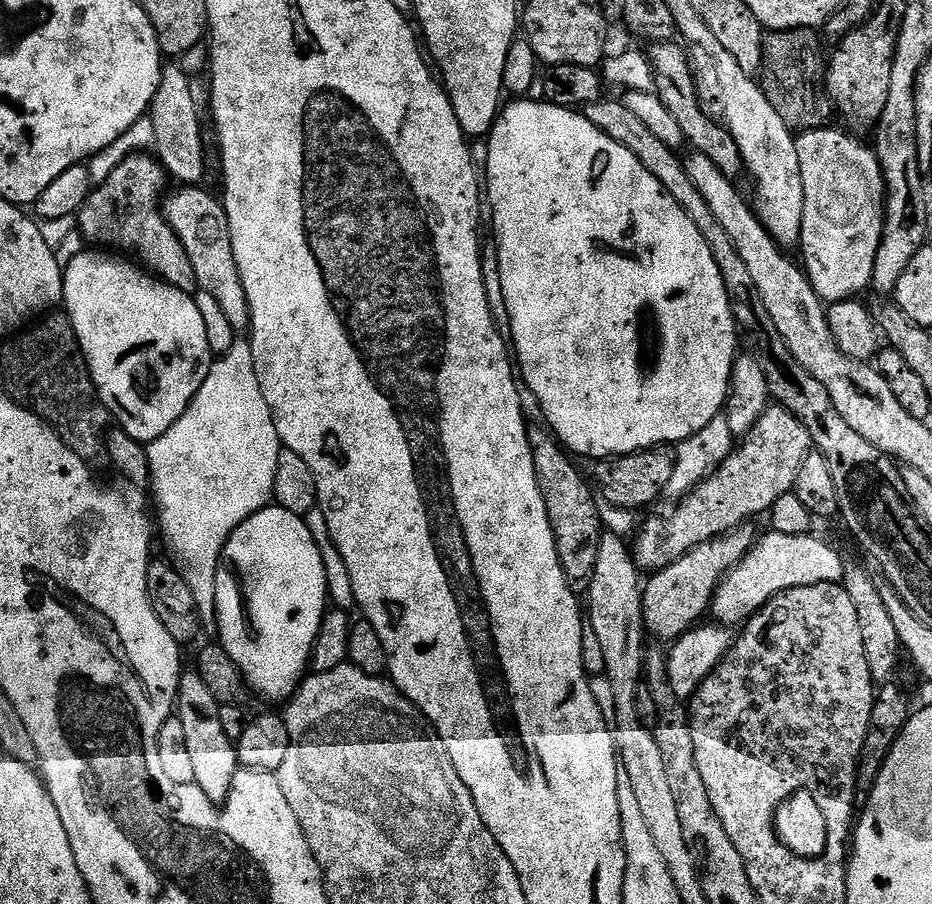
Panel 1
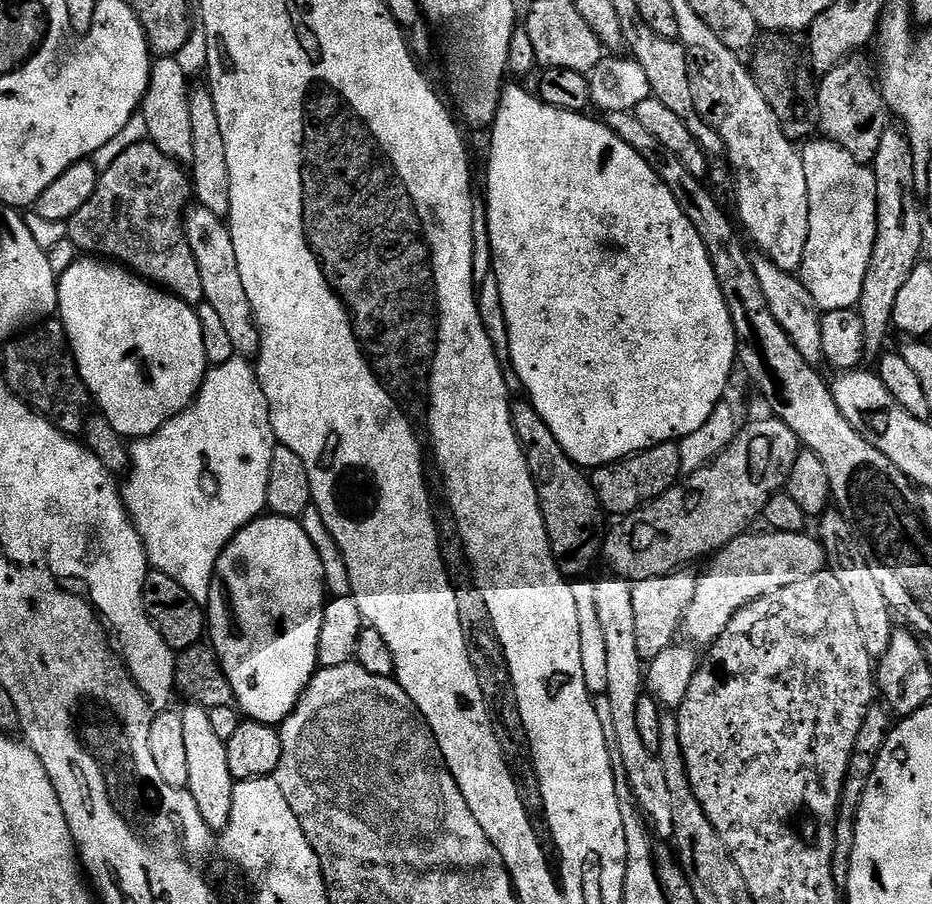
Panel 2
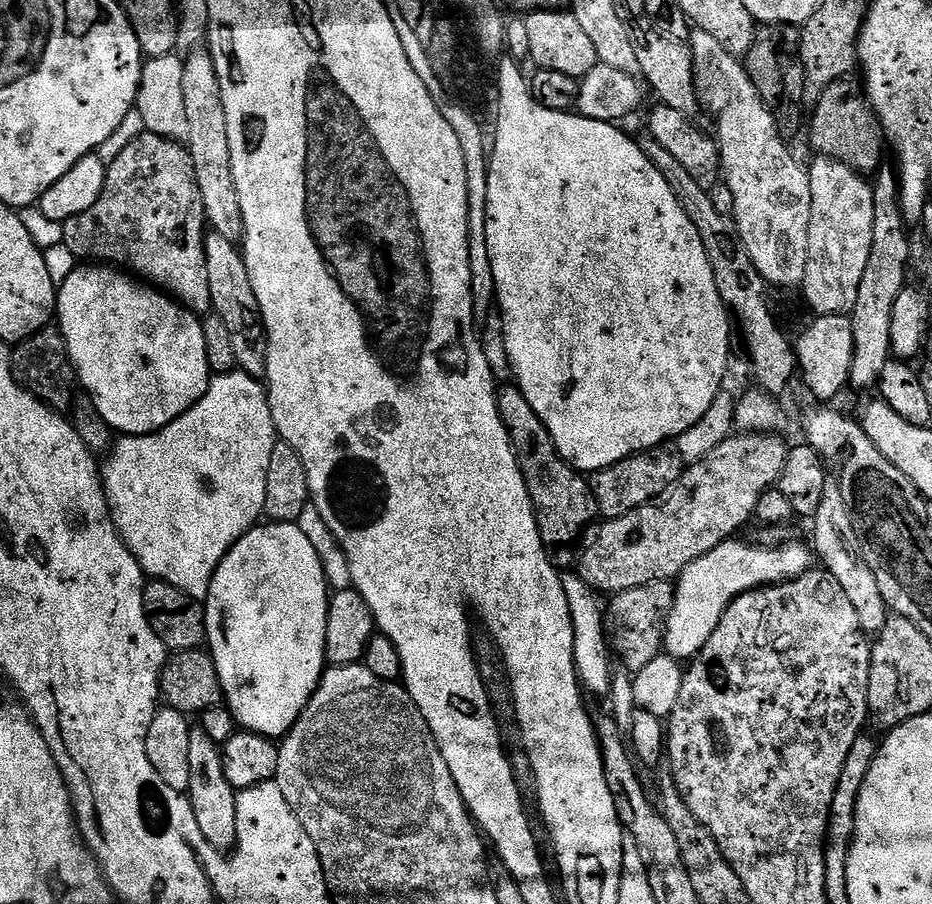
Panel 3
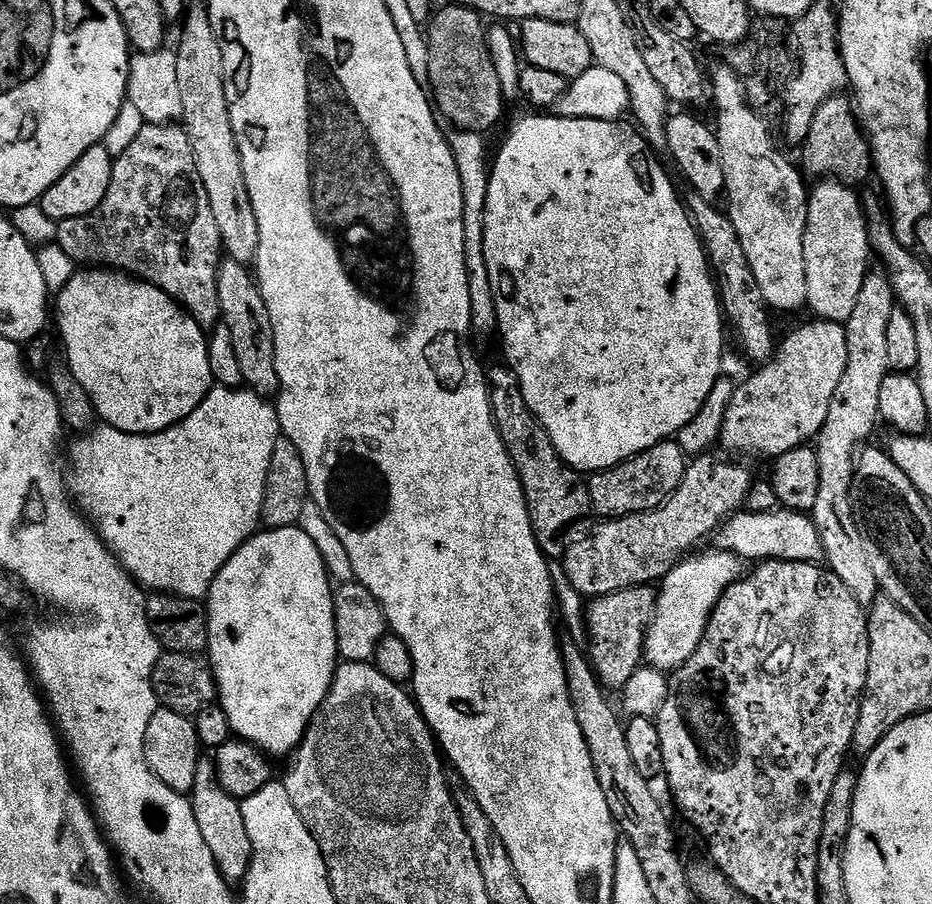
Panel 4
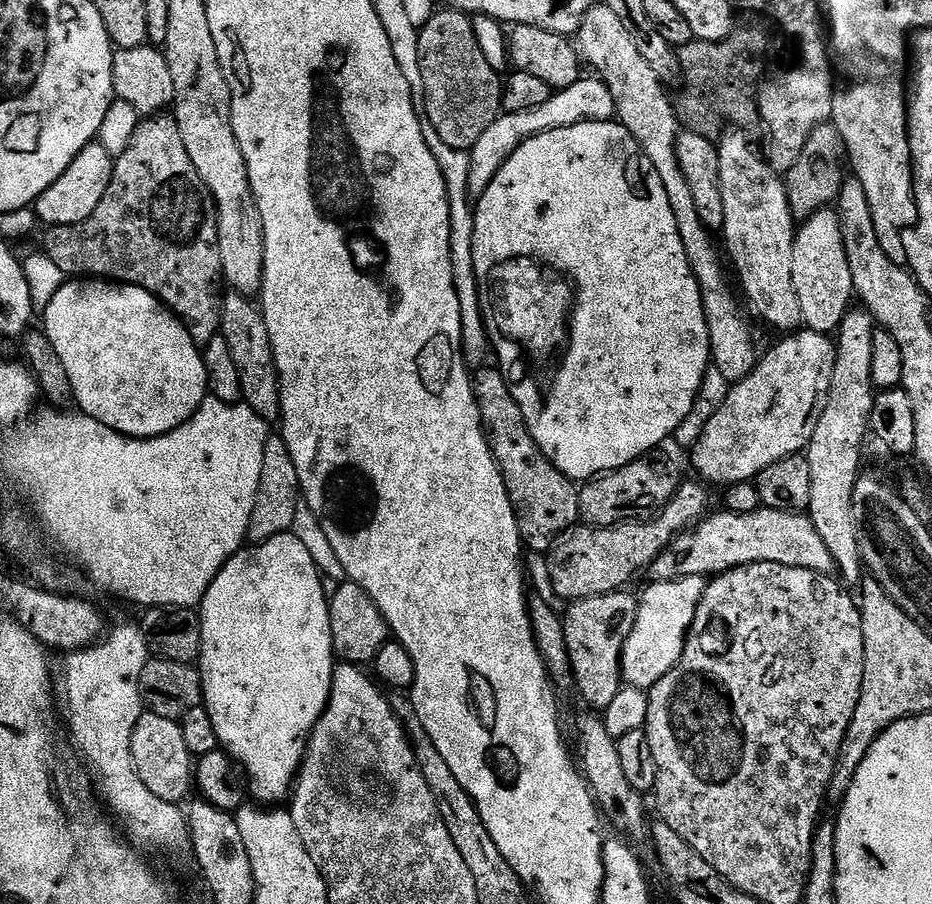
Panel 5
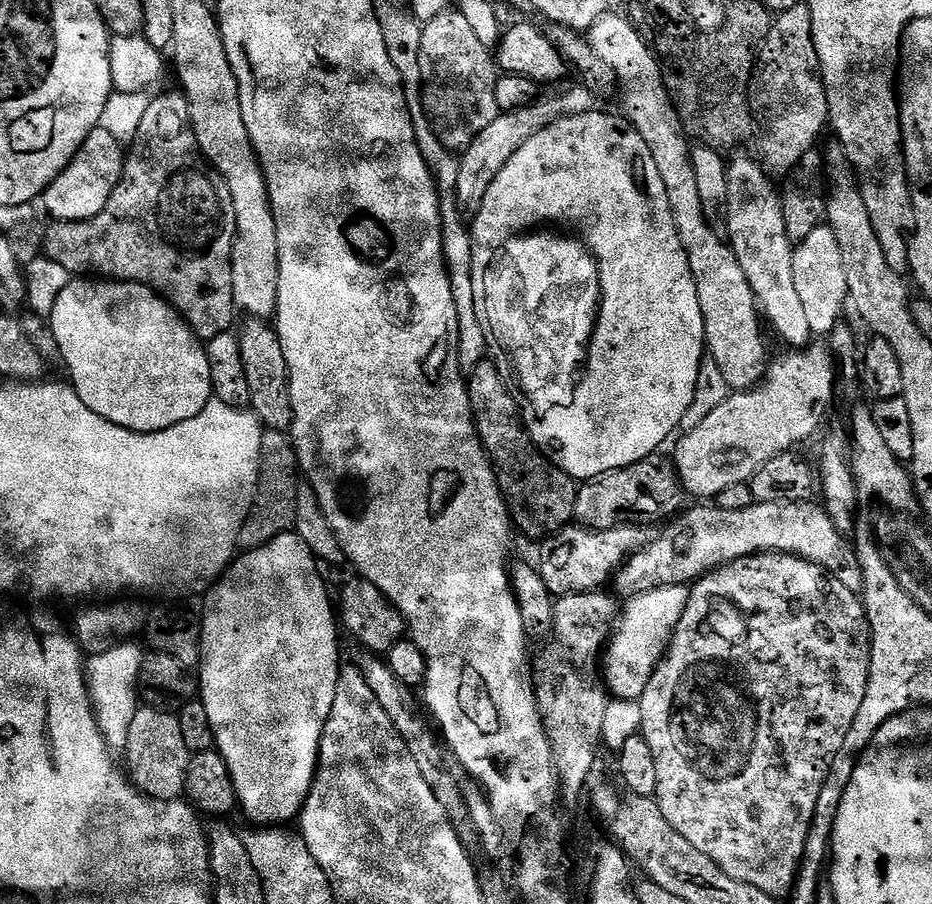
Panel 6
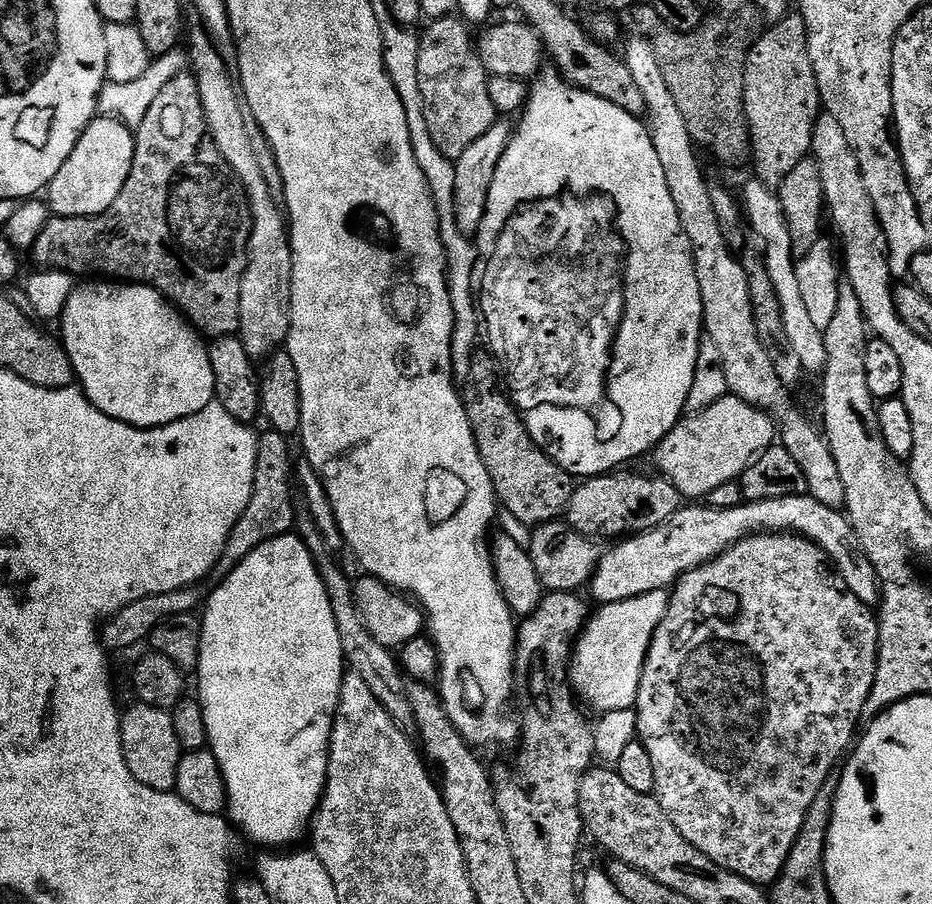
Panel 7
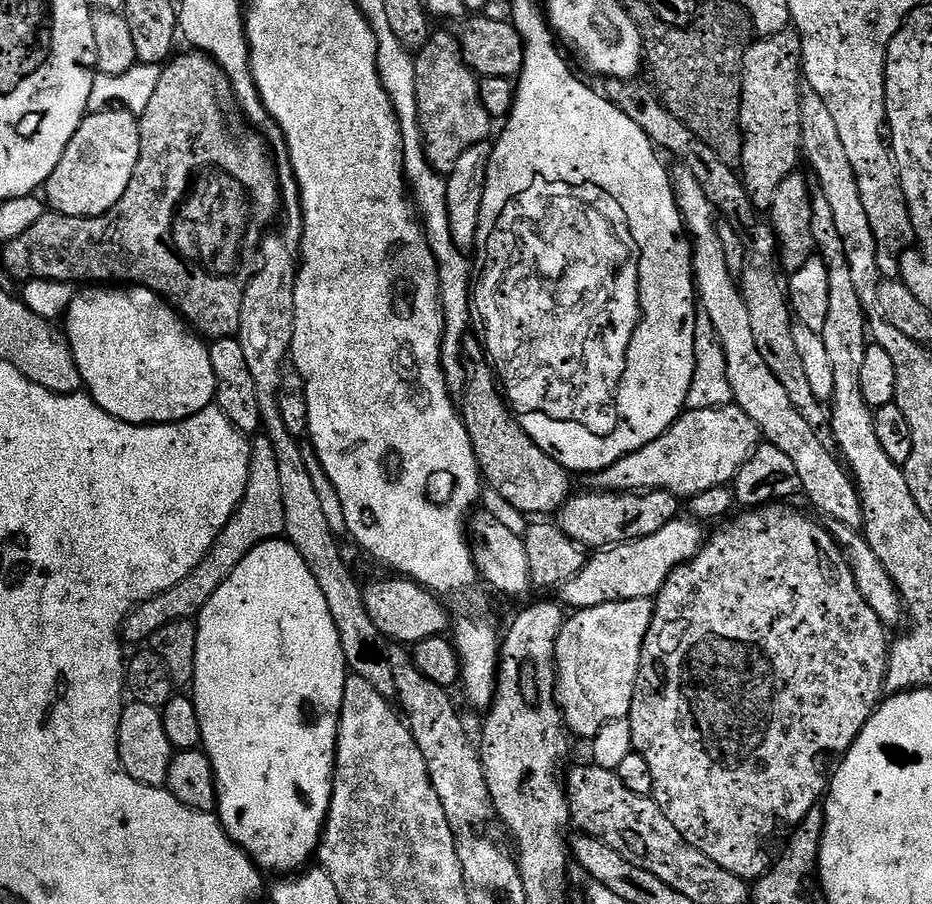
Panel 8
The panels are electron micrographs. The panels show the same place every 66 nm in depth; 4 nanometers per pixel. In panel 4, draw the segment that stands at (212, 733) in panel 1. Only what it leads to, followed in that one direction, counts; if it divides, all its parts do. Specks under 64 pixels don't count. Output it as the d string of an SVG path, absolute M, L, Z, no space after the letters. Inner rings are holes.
M202 758L198 762L190 799L198 830L202 830L202 842L206 842L218 870L229 882L243 881L252 864L252 847L250 836L246 834L246 822L242 818L241 801L221 786L216 776L216 765L211 759Z

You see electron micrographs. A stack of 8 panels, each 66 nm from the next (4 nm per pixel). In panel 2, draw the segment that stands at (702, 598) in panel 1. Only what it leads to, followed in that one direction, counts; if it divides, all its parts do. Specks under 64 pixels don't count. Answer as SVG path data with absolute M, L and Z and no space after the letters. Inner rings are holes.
M677 570L671 572L668 576L635 581L632 594L634 614L637 618L637 652L640 655L640 659L644 662L650 662L654 658L658 658L658 654L662 654L662 650L673 647L677 643L676 632L678 636L690 602L694 602L697 577L695 575L691 576L688 572L691 571Z

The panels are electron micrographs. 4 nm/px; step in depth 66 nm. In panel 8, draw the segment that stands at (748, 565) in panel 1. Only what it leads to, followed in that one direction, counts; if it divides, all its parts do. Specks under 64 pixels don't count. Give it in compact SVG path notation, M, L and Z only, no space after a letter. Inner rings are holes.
M619 600L618 602L610 602L602 606L573 611L565 619L556 643L556 702L560 705L560 711L564 714L564 726L573 737L585 736L585 738L591 738L597 736L602 728L610 722L628 719L628 712L632 709L632 699L636 693L636 679L640 677L640 651L644 645L646 634L652 625L653 607L652 600Z

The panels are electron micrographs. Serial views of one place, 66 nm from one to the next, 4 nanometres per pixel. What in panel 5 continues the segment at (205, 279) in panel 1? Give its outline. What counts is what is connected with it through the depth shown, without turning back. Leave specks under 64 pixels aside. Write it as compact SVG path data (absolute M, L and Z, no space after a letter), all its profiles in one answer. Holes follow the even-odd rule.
M229 291L224 298L223 331L226 333L228 347L232 350L232 359L240 365L240 378L243 395L250 401L251 407L261 413L269 414L280 405L280 373L276 371L276 354L272 349L272 335L264 317L261 305L236 292Z

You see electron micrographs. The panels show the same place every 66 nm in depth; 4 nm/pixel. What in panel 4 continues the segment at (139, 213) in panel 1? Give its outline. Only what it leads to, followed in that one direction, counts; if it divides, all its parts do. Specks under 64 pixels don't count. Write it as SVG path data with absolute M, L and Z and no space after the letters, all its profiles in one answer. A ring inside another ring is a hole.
M145 123L132 136L130 146L121 156L115 157L110 178L110 190L106 198L90 214L82 218L62 220L56 226L55 243L71 260L80 266L103 266L108 270L123 272L146 284L153 284L170 299L176 301L189 316L193 316L205 330L216 327L220 320L216 270L222 259L222 245L218 222L214 222L214 210L202 182L193 179L189 192L180 179L180 136L174 124Z

